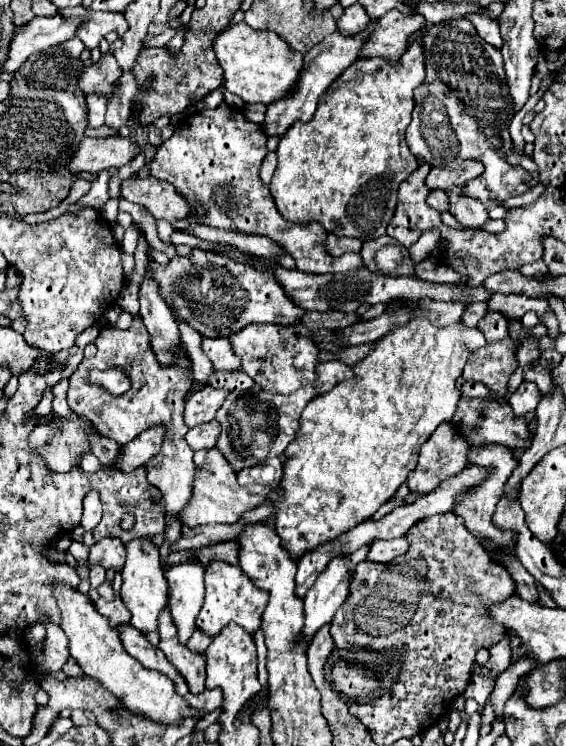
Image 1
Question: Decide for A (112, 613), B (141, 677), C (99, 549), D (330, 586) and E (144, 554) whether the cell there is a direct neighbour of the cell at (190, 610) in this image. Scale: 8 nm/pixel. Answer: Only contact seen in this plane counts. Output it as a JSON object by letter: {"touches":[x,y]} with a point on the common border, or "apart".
{"A":"apart","B":"apart","C":"apart","D":"apart","E":{"touches":[166,586]}}

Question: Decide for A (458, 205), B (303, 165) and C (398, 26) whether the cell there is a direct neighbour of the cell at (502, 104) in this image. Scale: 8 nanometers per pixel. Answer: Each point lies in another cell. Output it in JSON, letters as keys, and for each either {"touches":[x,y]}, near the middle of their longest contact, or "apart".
{"A":{"touches":[473,198]},"B":{"touches":[413,93]},"C":{"touches":[415,33]}}

